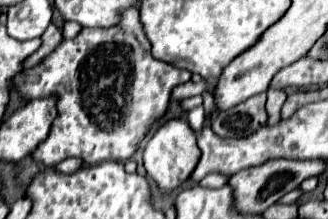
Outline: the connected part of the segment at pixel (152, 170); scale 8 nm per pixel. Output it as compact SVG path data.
M168 119L164 125L160 125L160 129L154 133L154 137L148 141L144 149L146 173L164 191L172 191L178 185L182 185L190 177L198 159L200 159L200 147L196 143L196 133L186 119Z

